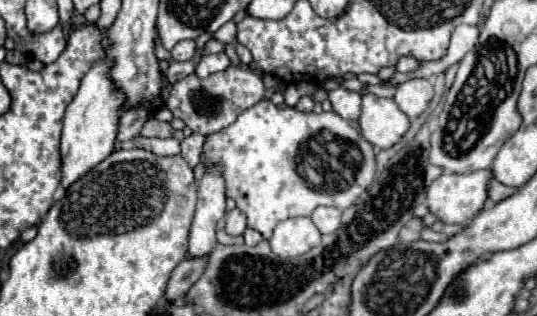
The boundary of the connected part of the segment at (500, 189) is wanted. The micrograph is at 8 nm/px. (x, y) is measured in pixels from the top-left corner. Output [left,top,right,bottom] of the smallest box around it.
[488,179,516,203]

